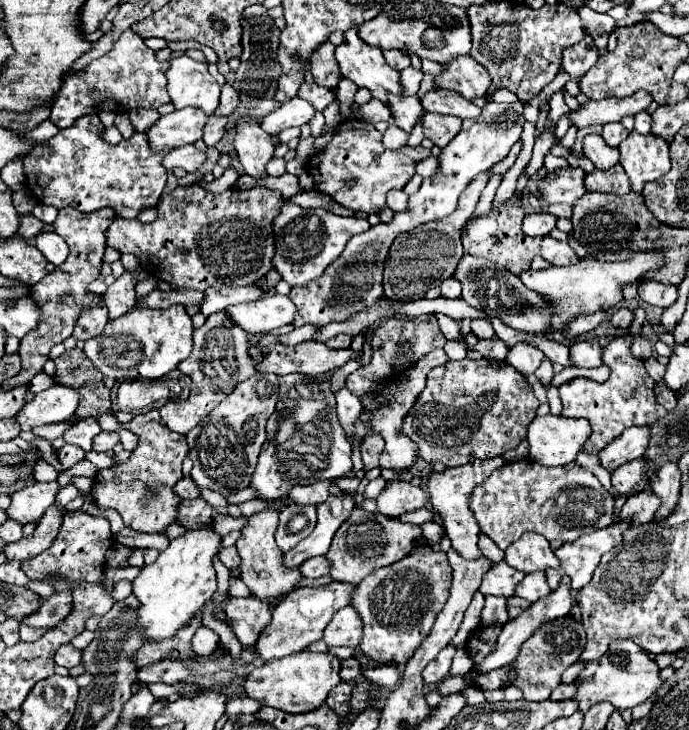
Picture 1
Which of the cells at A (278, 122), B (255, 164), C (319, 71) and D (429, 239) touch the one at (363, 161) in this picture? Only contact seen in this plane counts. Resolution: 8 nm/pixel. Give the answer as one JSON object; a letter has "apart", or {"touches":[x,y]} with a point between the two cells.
{"A":"apart","B":"apart","C":"apart","D":"apart"}

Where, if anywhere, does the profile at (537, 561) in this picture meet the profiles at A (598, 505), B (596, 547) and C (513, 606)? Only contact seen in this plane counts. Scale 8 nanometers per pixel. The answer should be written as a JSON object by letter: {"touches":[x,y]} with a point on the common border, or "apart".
{"A":{"touches":[525,532]},"B":{"touches":[558,560]},"C":"apart"}

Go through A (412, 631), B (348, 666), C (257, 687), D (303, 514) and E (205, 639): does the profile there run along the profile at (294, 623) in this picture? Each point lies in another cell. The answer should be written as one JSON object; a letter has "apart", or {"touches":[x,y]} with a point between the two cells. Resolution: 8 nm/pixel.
{"A":{"touches":[351,594]},"B":"apart","C":{"touches":[285,656]},"D":"apart","E":"apart"}

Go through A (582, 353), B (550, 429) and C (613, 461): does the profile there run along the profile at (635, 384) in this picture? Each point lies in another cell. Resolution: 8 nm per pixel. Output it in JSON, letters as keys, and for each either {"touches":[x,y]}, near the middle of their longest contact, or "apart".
{"A":{"touches":[602,356]},"B":{"touches":[588,422]},"C":{"touches":[623,432]}}

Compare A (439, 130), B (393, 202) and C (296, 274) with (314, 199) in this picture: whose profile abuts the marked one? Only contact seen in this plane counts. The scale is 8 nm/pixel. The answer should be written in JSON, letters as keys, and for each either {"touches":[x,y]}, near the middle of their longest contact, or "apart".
{"A":"apart","B":"apart","C":{"touches":[320,208]}}

